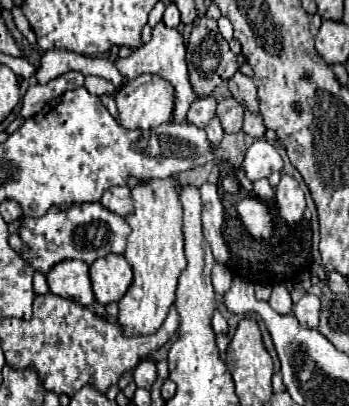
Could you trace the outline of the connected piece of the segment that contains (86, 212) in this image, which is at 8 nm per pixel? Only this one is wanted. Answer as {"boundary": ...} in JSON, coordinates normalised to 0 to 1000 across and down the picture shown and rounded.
{"boundary":[[[289,500],[198,505],[198,515],[163,515],[163,505],[152,505],[152,515],[140,515],[123,534],[60,534],[60,633],[83,643],[100,667],[135,677],[146,658],[186,638],[226,638],[261,653],[266,643],[312,623],[352,628],[370,574],[375,564],[364,544],[301,515]]]}

